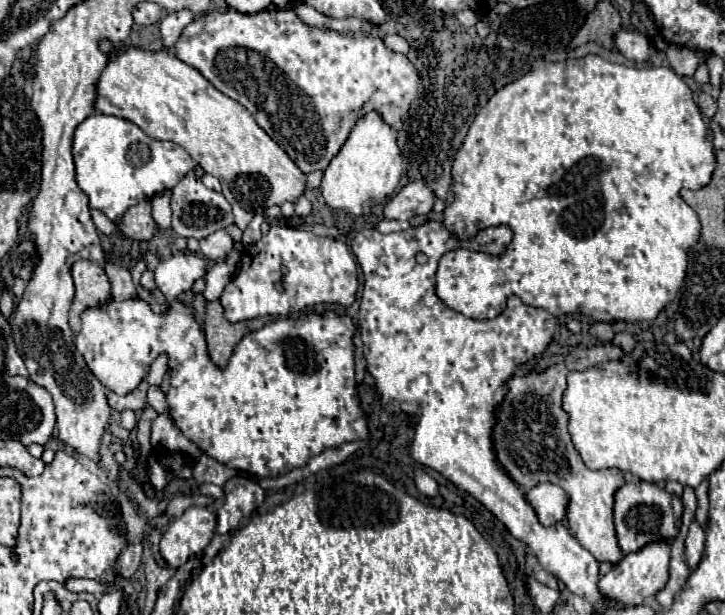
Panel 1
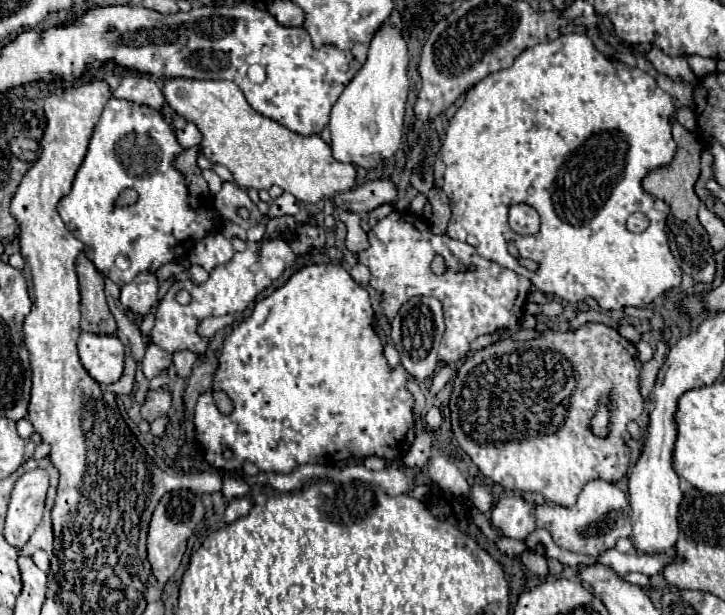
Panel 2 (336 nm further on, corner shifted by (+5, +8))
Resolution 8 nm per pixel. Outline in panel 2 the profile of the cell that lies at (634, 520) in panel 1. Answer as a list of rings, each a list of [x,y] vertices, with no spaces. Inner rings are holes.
[[[596,479],[584,485],[582,493],[578,495],[576,505],[560,507],[552,503],[540,503],[534,507],[536,527],[544,529],[552,535],[554,543],[566,551],[584,553],[584,555],[600,555],[606,549],[612,549],[618,539],[630,537],[630,505],[628,497],[622,489],[614,483]]]

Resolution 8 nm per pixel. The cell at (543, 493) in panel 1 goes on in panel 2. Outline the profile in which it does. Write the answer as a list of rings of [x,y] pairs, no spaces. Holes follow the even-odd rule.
[[[516,495],[502,497],[492,507],[490,521],[504,537],[518,541],[524,541],[536,529],[534,507]]]

